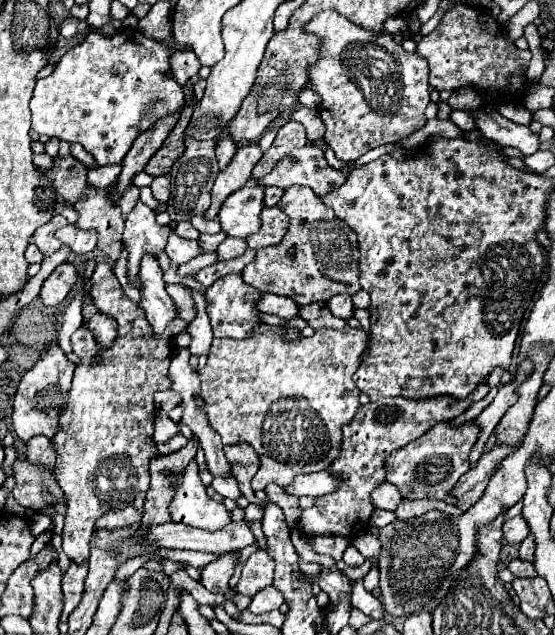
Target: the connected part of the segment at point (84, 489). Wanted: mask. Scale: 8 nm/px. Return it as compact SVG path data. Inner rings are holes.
M99 262L91 276L91 302L97 312L111 316L117 322L117 340L109 348L99 348L93 332L81 324L71 336L71 348L81 358L75 368L73 384L69 388L69 400L65 404L65 420L59 420L59 430L51 438L51 446L57 452L57 482L65 492L65 526L63 526L63 552L73 562L85 562L89 558L89 540L95 532L95 520L109 512L127 506L135 500L135 492L149 490L149 460L157 456L157 444L151 440L155 422L153 394L169 388L169 362L173 358L173 346L169 338L157 336L149 326L143 310L129 300L119 280L113 274L111 264Z

